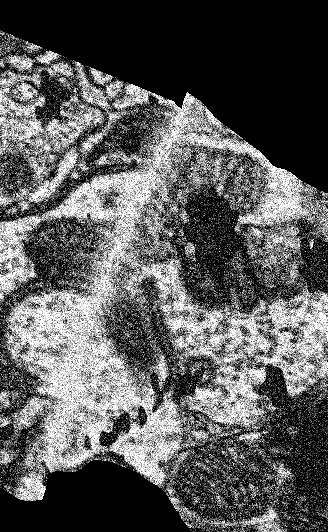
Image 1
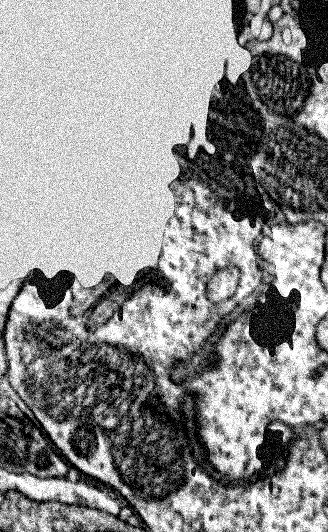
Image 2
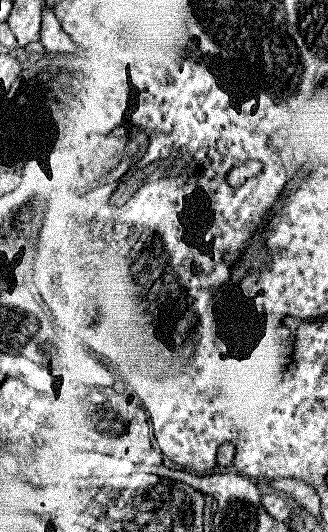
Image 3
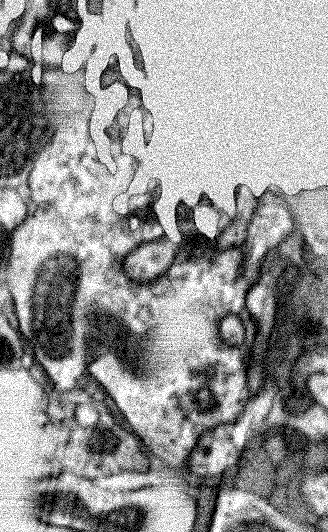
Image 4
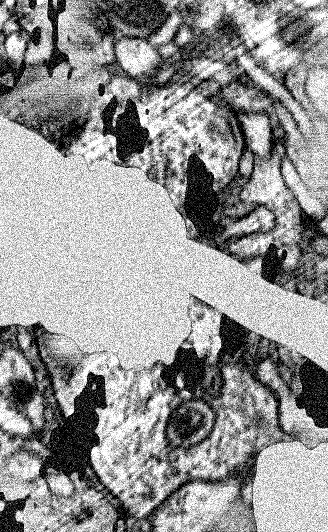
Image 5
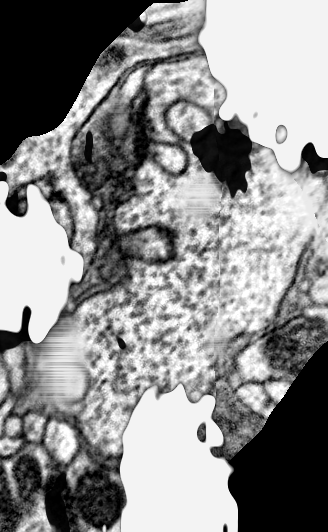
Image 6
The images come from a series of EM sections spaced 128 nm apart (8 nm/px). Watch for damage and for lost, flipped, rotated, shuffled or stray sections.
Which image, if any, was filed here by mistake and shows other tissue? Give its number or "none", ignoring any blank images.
none

